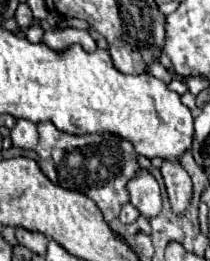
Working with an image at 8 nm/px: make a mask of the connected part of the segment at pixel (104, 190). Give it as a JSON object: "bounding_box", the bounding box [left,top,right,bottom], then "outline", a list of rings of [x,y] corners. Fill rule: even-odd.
{"bounding_box":[36,121,140,223],"outline":[[[50,121],[38,123],[38,133],[40,133],[40,143],[36,147],[36,153],[42,173],[52,183],[64,189],[84,193],[90,199],[94,199],[108,223],[118,219],[120,209],[128,203],[126,185],[140,171],[138,153],[132,149],[132,143],[124,141],[122,137],[116,137],[114,133],[104,133],[104,135],[92,133],[84,137],[60,133]]]}

